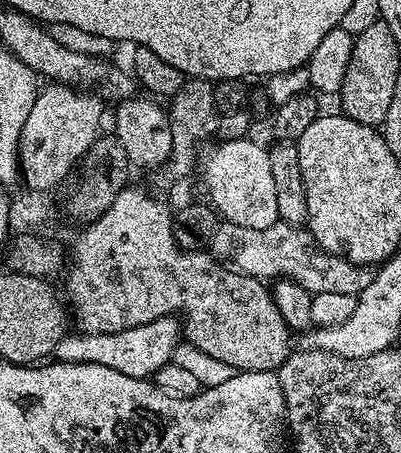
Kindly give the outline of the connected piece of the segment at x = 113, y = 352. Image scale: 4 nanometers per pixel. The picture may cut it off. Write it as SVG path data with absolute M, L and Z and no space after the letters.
M165 315L150 323L113 333L69 332L56 344L55 360L70 363L96 363L122 371L122 375L151 378L172 360L172 353L182 341L182 325L175 316Z

